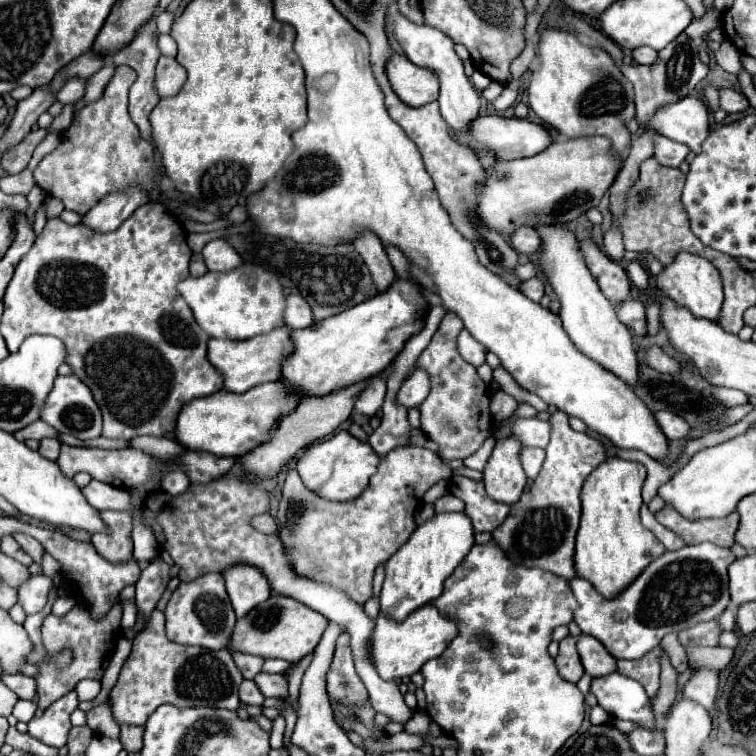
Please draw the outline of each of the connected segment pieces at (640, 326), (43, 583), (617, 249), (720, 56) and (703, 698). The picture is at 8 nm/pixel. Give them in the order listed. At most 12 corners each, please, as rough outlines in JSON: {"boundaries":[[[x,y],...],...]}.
{"boundaries":[[[628,300],[616,306],[616,314],[636,336],[644,338],[644,304]],[[30,576],[18,586],[18,604],[36,614],[46,604],[50,578]],[[612,226],[604,236],[604,252],[612,260],[624,256],[622,234]],[[722,42],[718,64],[732,74],[742,72],[740,52]],[[694,668],[682,696],[712,714],[718,694],[718,674]]]}

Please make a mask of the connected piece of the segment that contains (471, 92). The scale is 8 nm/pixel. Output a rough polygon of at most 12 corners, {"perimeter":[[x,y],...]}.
{"perimeter":[[392,18],[406,58],[440,80],[440,114],[454,134],[480,116],[480,94],[452,38]]}

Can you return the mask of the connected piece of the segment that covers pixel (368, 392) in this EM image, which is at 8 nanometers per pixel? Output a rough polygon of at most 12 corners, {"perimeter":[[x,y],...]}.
{"perimeter":[[386,382],[372,384],[358,396],[356,412],[372,418],[382,408]]}

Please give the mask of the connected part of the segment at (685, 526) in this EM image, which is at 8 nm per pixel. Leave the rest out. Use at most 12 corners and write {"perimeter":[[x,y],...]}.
{"perimeter":[[672,506],[656,512],[660,524],[686,544],[735,543],[736,511],[724,518],[688,520]]}

